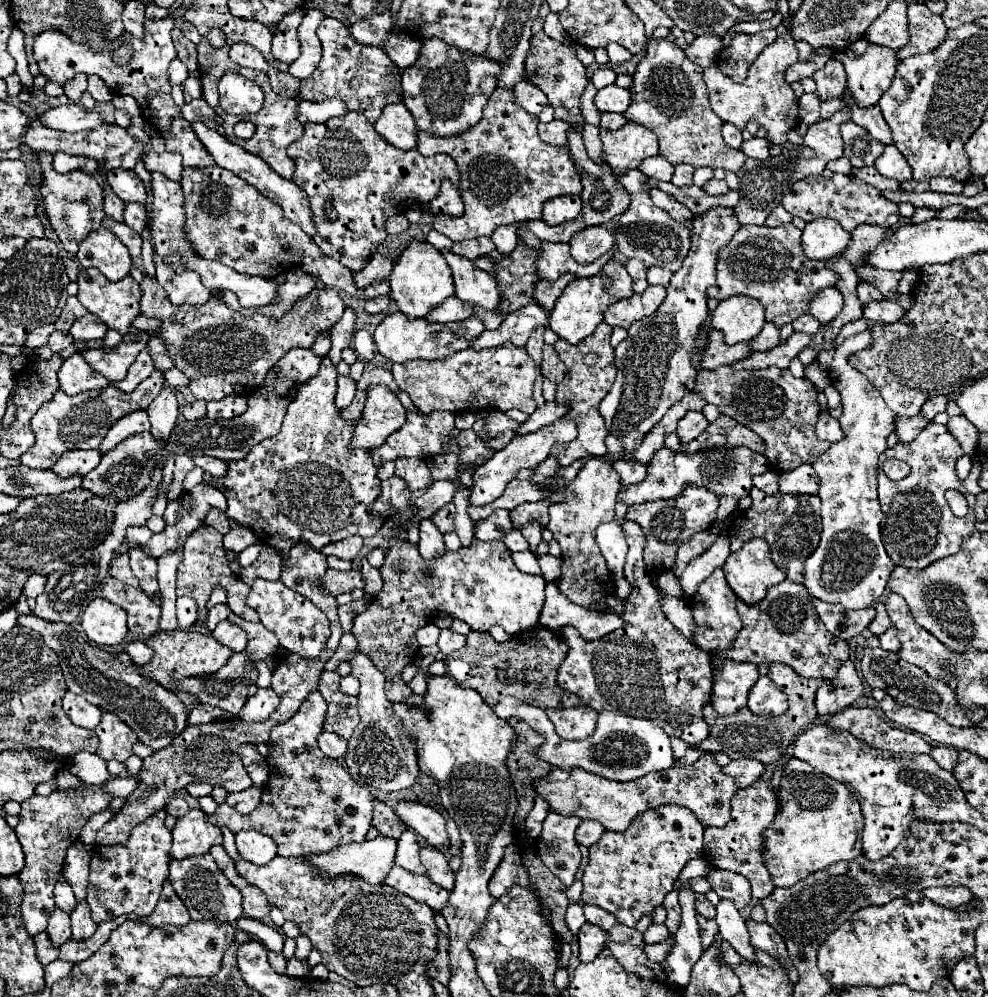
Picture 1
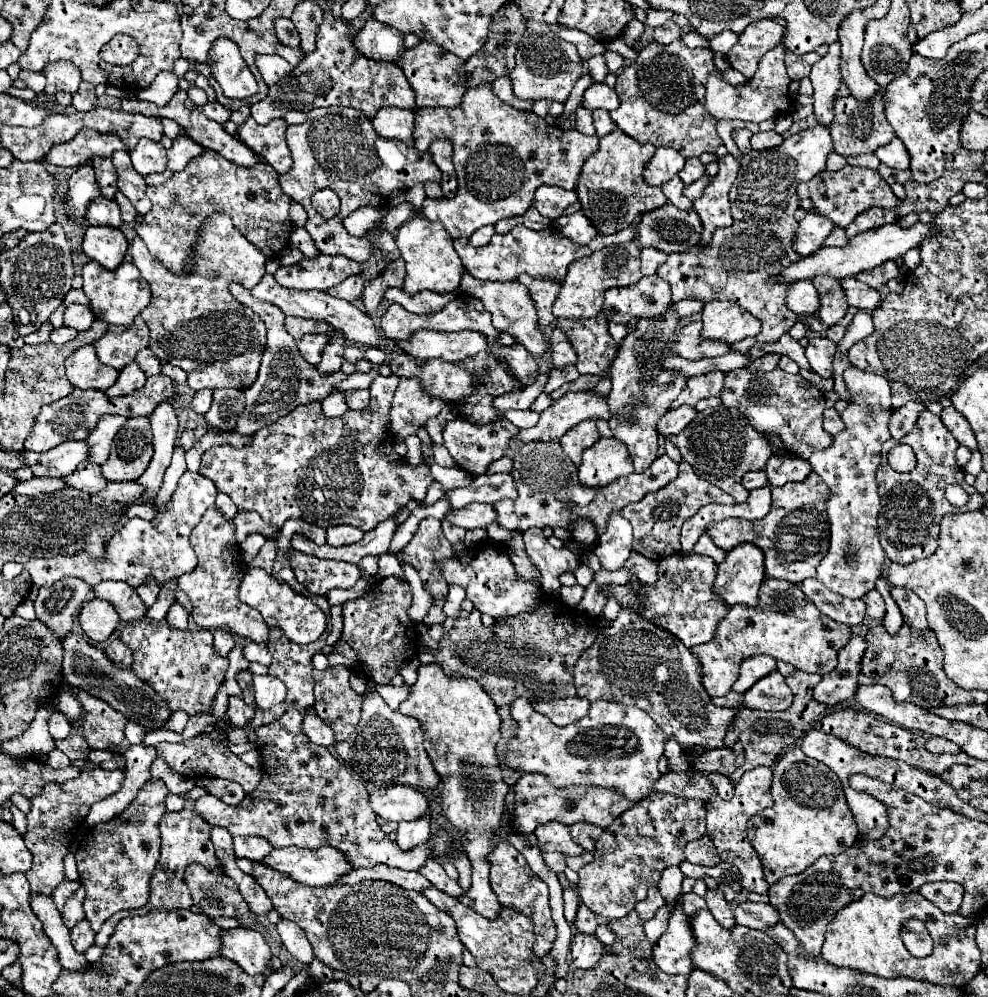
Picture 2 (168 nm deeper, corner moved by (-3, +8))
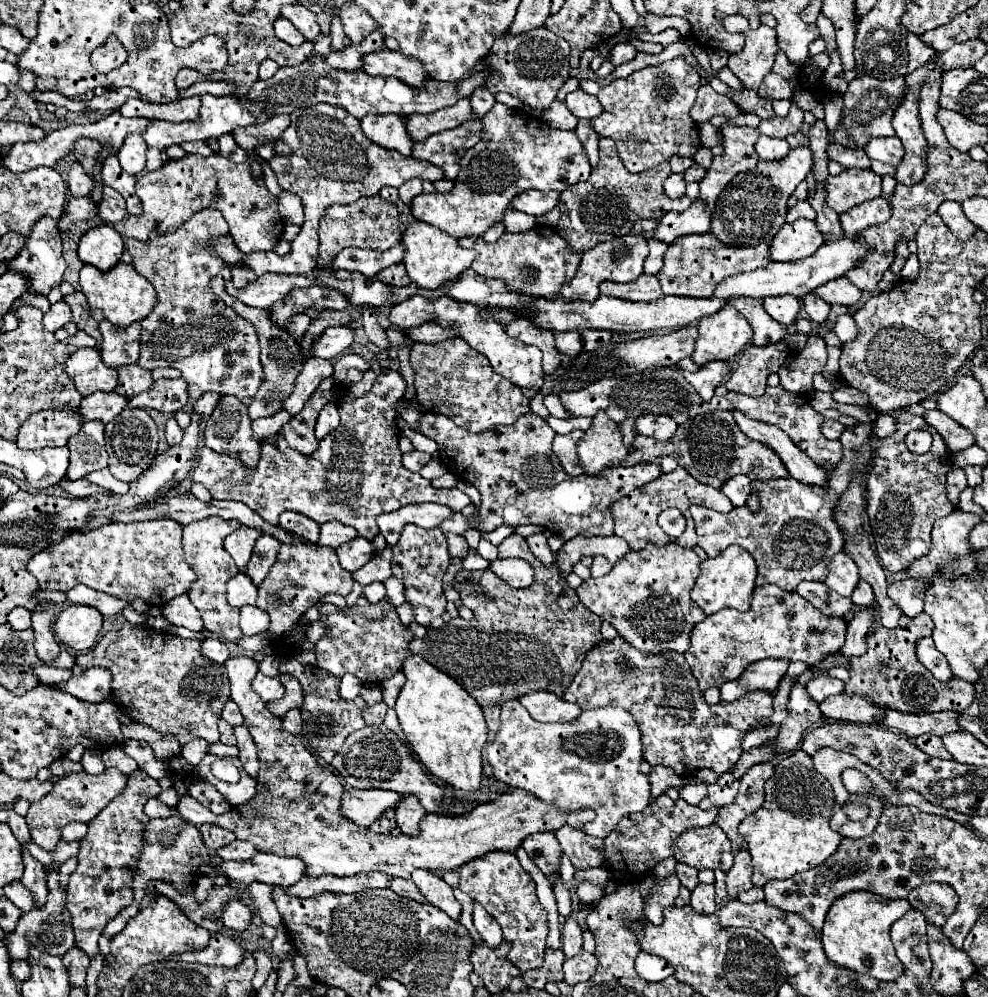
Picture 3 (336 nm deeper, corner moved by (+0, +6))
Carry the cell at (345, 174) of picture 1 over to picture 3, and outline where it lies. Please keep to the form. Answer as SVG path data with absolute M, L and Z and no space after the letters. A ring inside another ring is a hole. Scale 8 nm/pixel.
M315 105L307 109L299 109L291 113L291 125L285 129L283 137L285 143L293 149L291 157L273 157L269 161L269 167L273 169L281 189L291 191L303 199L305 205L305 223L301 233L291 243L291 253L285 257L277 257L275 253L241 253L229 235L223 235L221 239L213 239L211 247L215 255L219 255L225 263L245 263L251 271L255 271L257 277L263 273L285 273L285 275L305 275L317 267L317 251L319 251L319 239L317 239L317 227L319 217L323 211L335 203L347 205L355 203L359 197L377 195L381 187L399 187L405 181L419 177L427 181L437 181L443 177L443 171L439 167L427 163L427 161L415 161L413 157L403 157L397 151L387 151L375 143L371 143L361 127L359 119L353 115L347 115L347 111L331 105Z

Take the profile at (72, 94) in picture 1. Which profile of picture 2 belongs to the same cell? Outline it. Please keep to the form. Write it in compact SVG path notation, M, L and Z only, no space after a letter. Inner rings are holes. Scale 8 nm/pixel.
M58 61L58 63L46 65L44 75L48 79L46 93L50 93L50 95L54 95L58 91L68 91L68 93L76 93L78 91L80 69L70 61Z

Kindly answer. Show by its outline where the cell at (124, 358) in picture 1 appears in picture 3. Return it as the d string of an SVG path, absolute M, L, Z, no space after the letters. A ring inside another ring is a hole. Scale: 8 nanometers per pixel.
M101 321L101 359L109 367L121 367L137 363L139 359L139 333L141 325L133 323L127 327L115 327L111 321Z

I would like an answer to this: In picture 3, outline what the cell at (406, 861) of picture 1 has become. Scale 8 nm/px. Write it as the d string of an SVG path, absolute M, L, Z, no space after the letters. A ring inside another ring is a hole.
M405 795L397 805L397 827L405 835L419 835L419 821L425 815L425 809L421 807L419 799Z

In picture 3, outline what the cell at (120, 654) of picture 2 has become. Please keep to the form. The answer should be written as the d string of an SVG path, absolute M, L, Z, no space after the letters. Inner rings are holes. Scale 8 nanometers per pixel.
M91 667L83 671L79 677L73 675L69 681L51 685L51 687L71 693L73 697L87 701L87 703L101 703L111 693L111 673L103 667Z

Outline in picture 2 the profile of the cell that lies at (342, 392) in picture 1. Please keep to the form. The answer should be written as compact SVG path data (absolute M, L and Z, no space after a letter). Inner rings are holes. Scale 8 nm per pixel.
M342 391L330 393L330 395L322 401L322 411L326 413L326 417L340 417L340 415L344 415L344 413L348 411L344 393L342 393Z

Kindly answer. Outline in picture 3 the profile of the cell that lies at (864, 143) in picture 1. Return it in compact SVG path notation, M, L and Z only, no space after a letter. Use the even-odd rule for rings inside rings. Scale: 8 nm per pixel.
M863 73L863 75L857 75L849 83L849 91L843 95L845 105L843 105L841 117L843 117L843 125L847 127L847 131L851 131L851 137L855 139L855 143L859 147L865 147L869 143L869 139L873 139L873 137L895 135L891 119L903 99L903 91L905 91L905 77L875 79L875 77Z

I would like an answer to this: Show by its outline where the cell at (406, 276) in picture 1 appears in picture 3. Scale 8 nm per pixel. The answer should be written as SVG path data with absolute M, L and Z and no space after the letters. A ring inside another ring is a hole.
M413 221L405 229L403 245L407 249L405 259L403 259L407 273L413 283L417 283L419 287L425 287L425 289L437 289L439 285L451 281L451 279L457 279L465 269L471 267L471 263L475 259L475 251L459 247L459 241L455 237L447 235L445 231L429 225L429 223L421 223L421 221Z

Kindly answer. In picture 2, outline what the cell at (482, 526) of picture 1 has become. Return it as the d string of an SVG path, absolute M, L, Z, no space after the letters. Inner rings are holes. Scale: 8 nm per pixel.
M472 503L466 505L464 509L452 511L448 515L448 519L464 529L486 529L490 523L496 521L496 509L492 505L484 505L484 503Z

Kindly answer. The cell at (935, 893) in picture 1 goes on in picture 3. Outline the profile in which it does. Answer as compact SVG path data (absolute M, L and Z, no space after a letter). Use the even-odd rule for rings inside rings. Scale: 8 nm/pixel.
M927 883L913 889L907 897L913 909L919 909L925 919L937 927L943 927L947 917L955 911L959 897L951 885Z

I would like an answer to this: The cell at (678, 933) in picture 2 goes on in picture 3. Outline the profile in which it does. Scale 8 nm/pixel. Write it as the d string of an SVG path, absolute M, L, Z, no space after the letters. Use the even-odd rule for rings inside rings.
M643 951L635 959L635 971L645 981L661 981L673 973L671 963L667 963L663 957L655 957L655 955L643 953Z

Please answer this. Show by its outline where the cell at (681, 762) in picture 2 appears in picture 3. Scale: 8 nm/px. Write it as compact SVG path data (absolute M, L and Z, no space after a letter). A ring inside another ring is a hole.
M657 765L651 769L649 773L649 783L651 783L651 801L659 795L663 795L669 787L681 787L683 781L681 777L671 771L669 767L663 767L663 765Z

